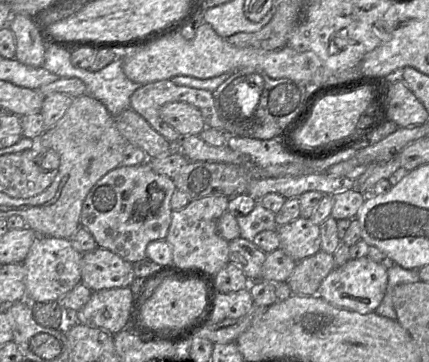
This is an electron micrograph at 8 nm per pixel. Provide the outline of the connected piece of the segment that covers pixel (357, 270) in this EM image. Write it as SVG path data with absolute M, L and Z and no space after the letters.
M365 256L349 259L343 265L336 266L322 281L317 295L337 307L367 314L374 312L382 302L387 282L387 269Z

